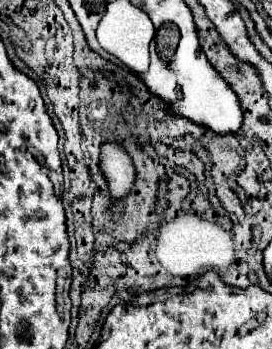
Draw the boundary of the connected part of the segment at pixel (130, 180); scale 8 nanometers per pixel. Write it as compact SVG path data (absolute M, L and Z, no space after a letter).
M118 141L102 143L98 165L108 183L108 193L112 203L122 201L136 183L136 167L132 163L132 157Z

